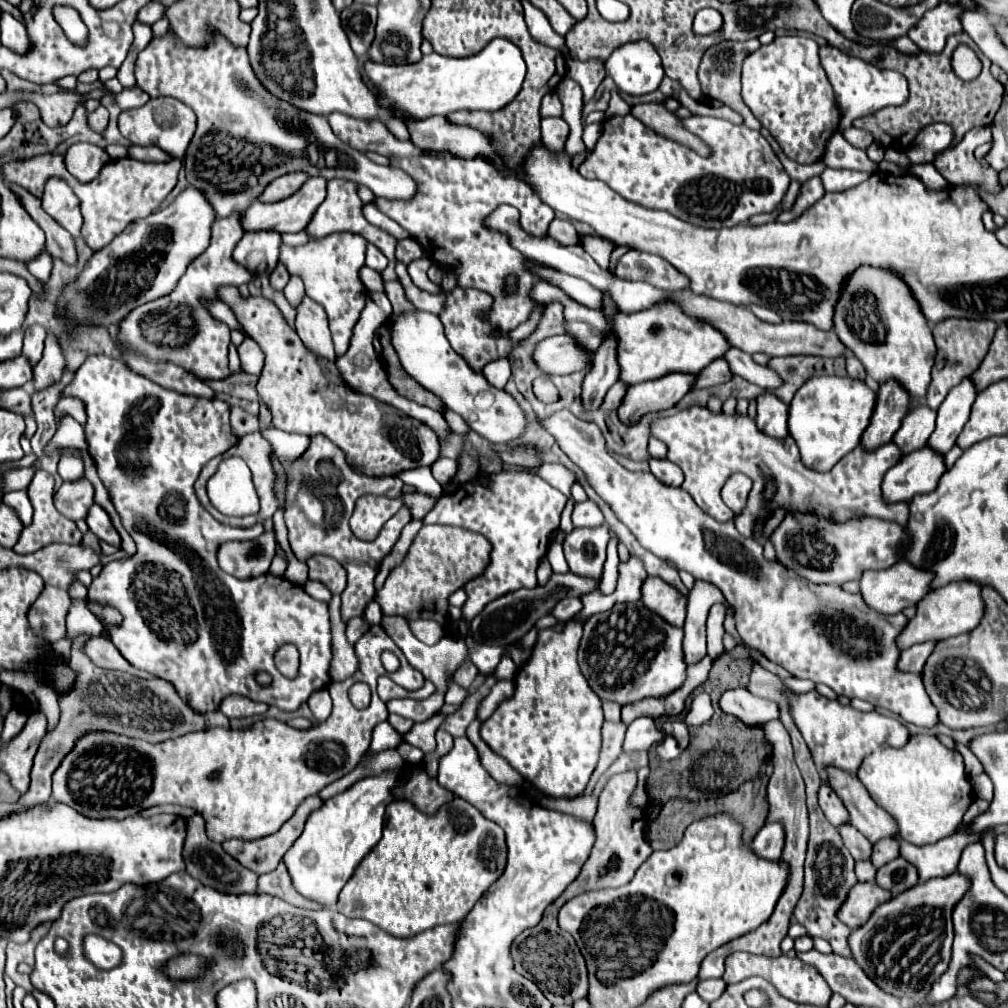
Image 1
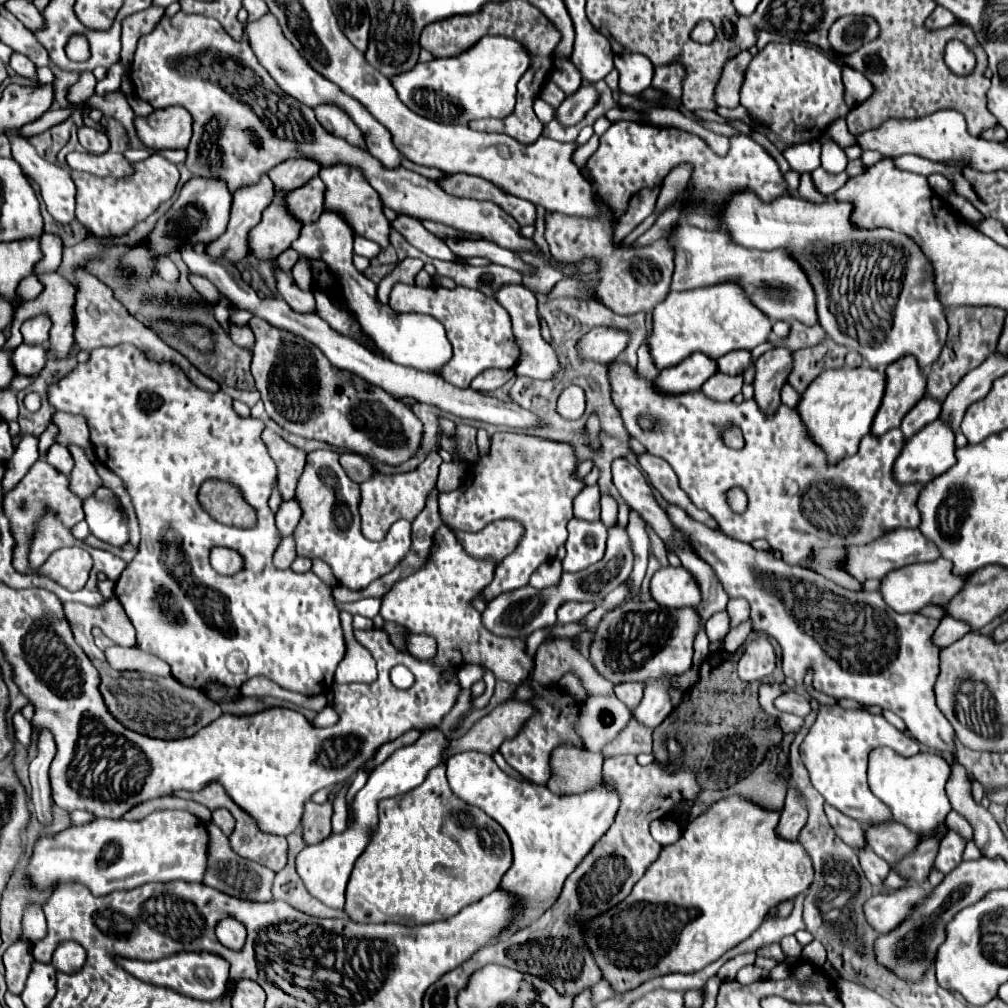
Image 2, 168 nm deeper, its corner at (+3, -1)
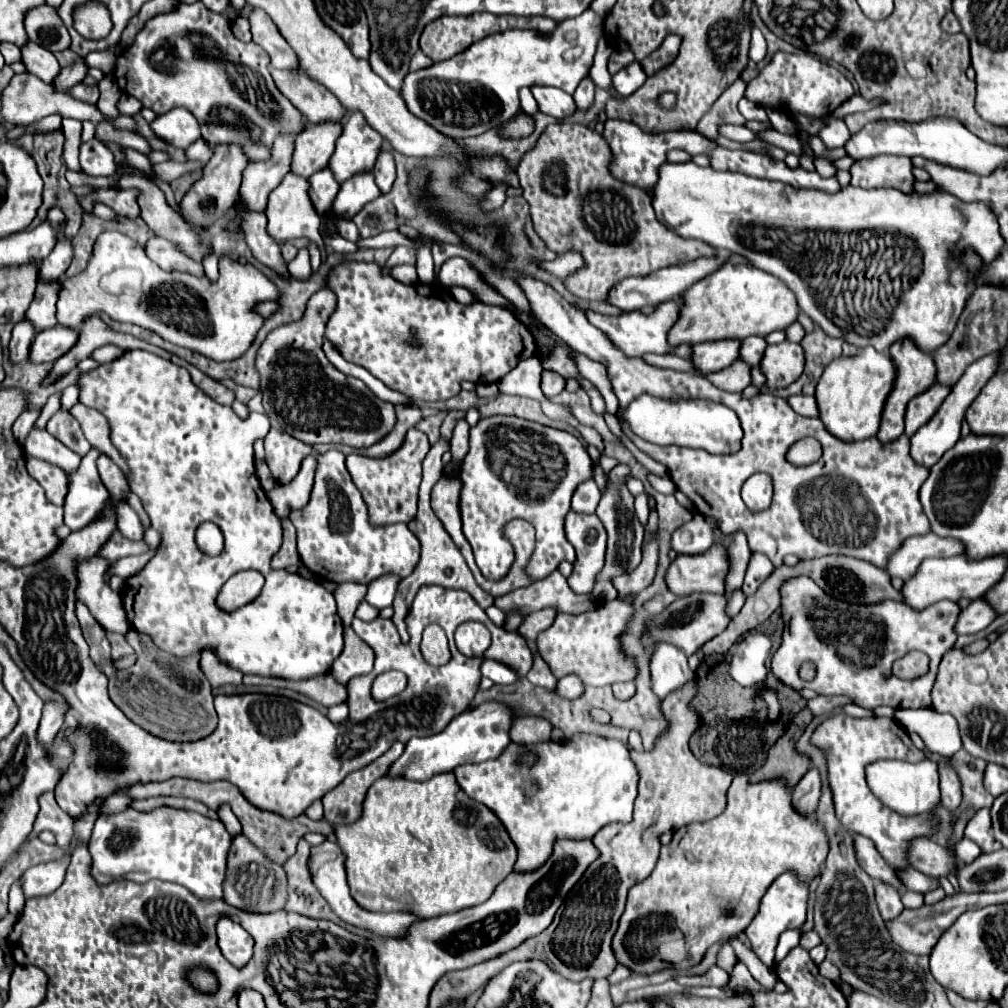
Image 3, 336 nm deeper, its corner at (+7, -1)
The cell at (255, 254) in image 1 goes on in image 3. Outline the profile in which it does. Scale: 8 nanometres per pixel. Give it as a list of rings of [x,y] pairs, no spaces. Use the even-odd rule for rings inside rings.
[[[285,175],[285,179],[271,191],[267,207],[265,207],[265,217],[267,217],[267,233],[275,239],[275,243],[285,243],[289,239],[299,239],[307,237],[318,244],[321,251],[322,262],[326,260],[327,252],[321,235],[319,235],[319,215],[313,209],[313,203],[307,195],[309,183],[307,179],[299,179],[297,175]]]

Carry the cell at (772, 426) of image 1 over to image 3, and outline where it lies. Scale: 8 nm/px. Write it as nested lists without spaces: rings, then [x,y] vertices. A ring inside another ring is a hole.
[[[783,341],[779,345],[769,345],[761,359],[761,373],[765,375],[765,385],[769,389],[783,389],[797,381],[803,373],[805,357],[799,343]]]

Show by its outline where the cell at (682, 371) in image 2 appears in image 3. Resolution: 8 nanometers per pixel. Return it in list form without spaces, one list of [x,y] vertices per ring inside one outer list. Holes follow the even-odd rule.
[[[725,339],[723,343],[699,343],[691,347],[691,363],[697,373],[707,375],[729,367],[739,357],[739,343]]]

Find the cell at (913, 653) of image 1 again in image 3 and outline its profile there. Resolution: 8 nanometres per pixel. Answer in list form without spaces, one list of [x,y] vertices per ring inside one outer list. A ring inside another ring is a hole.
[[[975,599],[971,601],[957,617],[955,623],[955,633],[957,635],[969,635],[969,633],[979,633],[983,631],[993,619],[995,619],[995,611],[983,601],[983,599]]]

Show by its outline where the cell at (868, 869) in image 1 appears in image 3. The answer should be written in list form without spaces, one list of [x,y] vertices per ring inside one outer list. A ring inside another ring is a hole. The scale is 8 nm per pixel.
[[[913,867],[897,871],[897,877],[899,877],[899,881],[903,883],[903,887],[909,889],[909,891],[921,891],[921,893],[927,893],[927,891],[939,887],[939,881],[937,881],[937,879],[927,877],[927,875],[923,875],[923,873],[917,873]]]

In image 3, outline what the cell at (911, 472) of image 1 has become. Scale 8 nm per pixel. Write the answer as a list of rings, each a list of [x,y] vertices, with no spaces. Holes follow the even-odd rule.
[[[999,353],[985,355],[983,359],[977,359],[971,367],[967,367],[967,371],[961,375],[959,383],[955,383],[955,387],[951,387],[951,393],[947,395],[947,399],[943,401],[939,411],[931,417],[931,421],[925,423],[923,429],[919,429],[911,437],[911,457],[915,459],[915,463],[931,469],[943,457],[943,453],[949,451],[957,443],[959,433],[961,433],[961,423],[965,419],[965,411],[967,411],[969,403],[979,395],[983,385],[989,381],[989,377],[997,371],[997,357],[999,357]]]

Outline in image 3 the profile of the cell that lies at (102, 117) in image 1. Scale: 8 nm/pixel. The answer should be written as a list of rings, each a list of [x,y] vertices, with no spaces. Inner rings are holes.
[[[91,139],[79,147],[79,163],[87,175],[111,175],[115,171],[115,159],[109,147]]]

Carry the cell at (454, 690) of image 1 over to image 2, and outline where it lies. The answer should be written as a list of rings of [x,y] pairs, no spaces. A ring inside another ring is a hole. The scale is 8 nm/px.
[[[465,665],[465,667],[459,669],[457,677],[459,677],[461,687],[469,689],[469,687],[473,687],[473,683],[483,679],[483,673],[485,673],[485,669],[481,665]]]

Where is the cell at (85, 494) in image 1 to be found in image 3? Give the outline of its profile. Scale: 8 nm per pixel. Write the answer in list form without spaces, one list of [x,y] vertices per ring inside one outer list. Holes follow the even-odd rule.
[[[57,411],[49,419],[47,431],[51,431],[51,435],[55,439],[59,439],[65,447],[75,451],[79,457],[85,457],[89,453],[89,449],[91,449],[91,445],[87,443],[79,423],[75,423],[75,419],[69,413],[65,413],[65,411]]]

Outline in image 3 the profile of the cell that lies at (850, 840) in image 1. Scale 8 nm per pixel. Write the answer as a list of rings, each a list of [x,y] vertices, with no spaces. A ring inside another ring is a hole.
[[[875,883],[875,897],[877,897],[879,913],[883,919],[895,919],[895,915],[903,911],[901,895],[889,883]]]

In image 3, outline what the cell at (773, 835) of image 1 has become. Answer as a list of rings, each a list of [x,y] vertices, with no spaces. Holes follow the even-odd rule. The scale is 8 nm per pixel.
[[[811,767],[803,777],[801,781],[793,787],[793,793],[791,793],[791,803],[795,807],[795,811],[801,815],[801,817],[813,817],[815,813],[815,807],[817,807],[817,801],[819,801],[819,793],[821,793],[821,779],[819,779],[819,773],[815,767]]]

